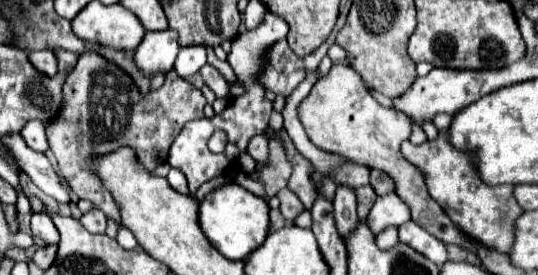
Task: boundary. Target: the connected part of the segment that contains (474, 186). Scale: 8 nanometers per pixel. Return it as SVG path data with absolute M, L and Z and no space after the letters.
M440 131L436 141L426 141L422 145L412 145L410 141L402 143L402 155L414 163L426 179L430 197L442 205L452 223L474 243L482 243L482 247L496 249L500 253L508 253L514 241L514 221L522 215L522 207L518 207L512 191L512 185L488 187L474 173L470 157L466 153L450 147L446 131Z

